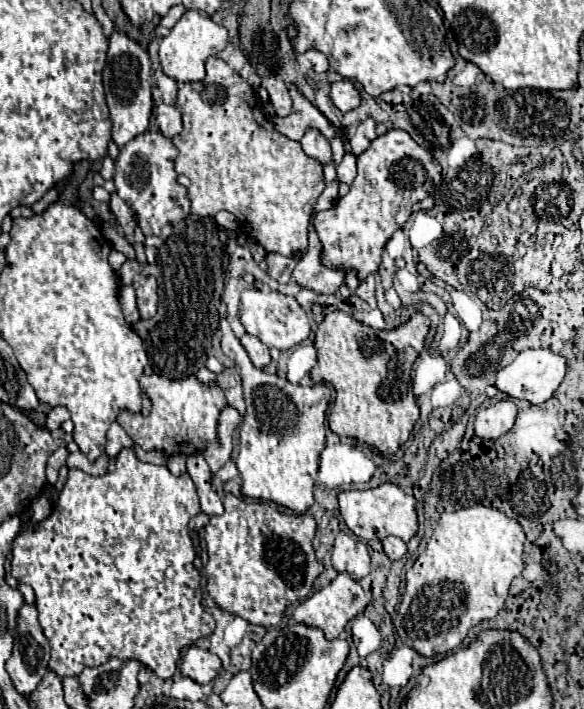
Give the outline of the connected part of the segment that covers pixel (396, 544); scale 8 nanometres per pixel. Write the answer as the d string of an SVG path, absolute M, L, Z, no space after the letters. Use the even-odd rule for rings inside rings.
M387 536L383 540L383 548L385 548L385 554L391 558L391 560L399 560L401 556L407 554L407 544L397 538L397 536Z

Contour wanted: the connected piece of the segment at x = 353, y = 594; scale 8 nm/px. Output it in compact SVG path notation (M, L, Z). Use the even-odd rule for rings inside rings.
M339 574L329 586L325 586L323 590L315 592L311 598L307 598L305 602L301 602L295 610L293 610L293 620L295 622L301 622L301 624L307 624L307 626L317 626L325 632L325 636L329 640L337 638L347 622L351 618L355 618L357 614L361 614L365 610L365 606L373 600L373 596L361 588L361 584L353 578L349 578L349 574Z

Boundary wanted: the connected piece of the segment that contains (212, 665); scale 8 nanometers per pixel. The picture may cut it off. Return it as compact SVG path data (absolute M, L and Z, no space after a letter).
M191 646L183 654L179 670L183 676L187 676L199 684L209 684L221 672L221 660L219 660L219 656L215 656L213 652L205 650L205 648Z

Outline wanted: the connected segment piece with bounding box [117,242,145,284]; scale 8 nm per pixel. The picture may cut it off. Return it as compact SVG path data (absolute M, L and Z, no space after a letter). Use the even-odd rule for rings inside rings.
M135 242L133 244L133 248L135 248L135 252L137 252L137 260L127 260L121 268L119 268L119 272L117 272L117 276L119 276L119 280L123 282L123 284L133 284L133 278L141 272L141 268L143 268L143 264L145 264L145 244L143 242Z

